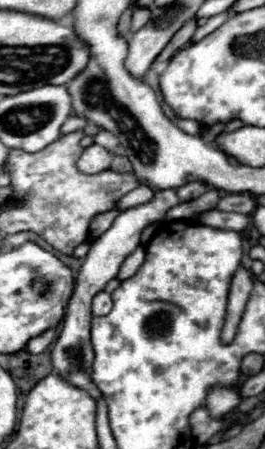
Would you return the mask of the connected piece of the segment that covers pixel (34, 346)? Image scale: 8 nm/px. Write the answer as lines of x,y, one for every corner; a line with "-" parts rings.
50,328
50,330
46,330
44,334
40,334
40,336
32,338
32,340
28,342
26,350
28,350
30,354
42,354
44,350
48,350
48,348
50,348
50,344
54,342
54,338
56,338
56,330
54,330
54,328

